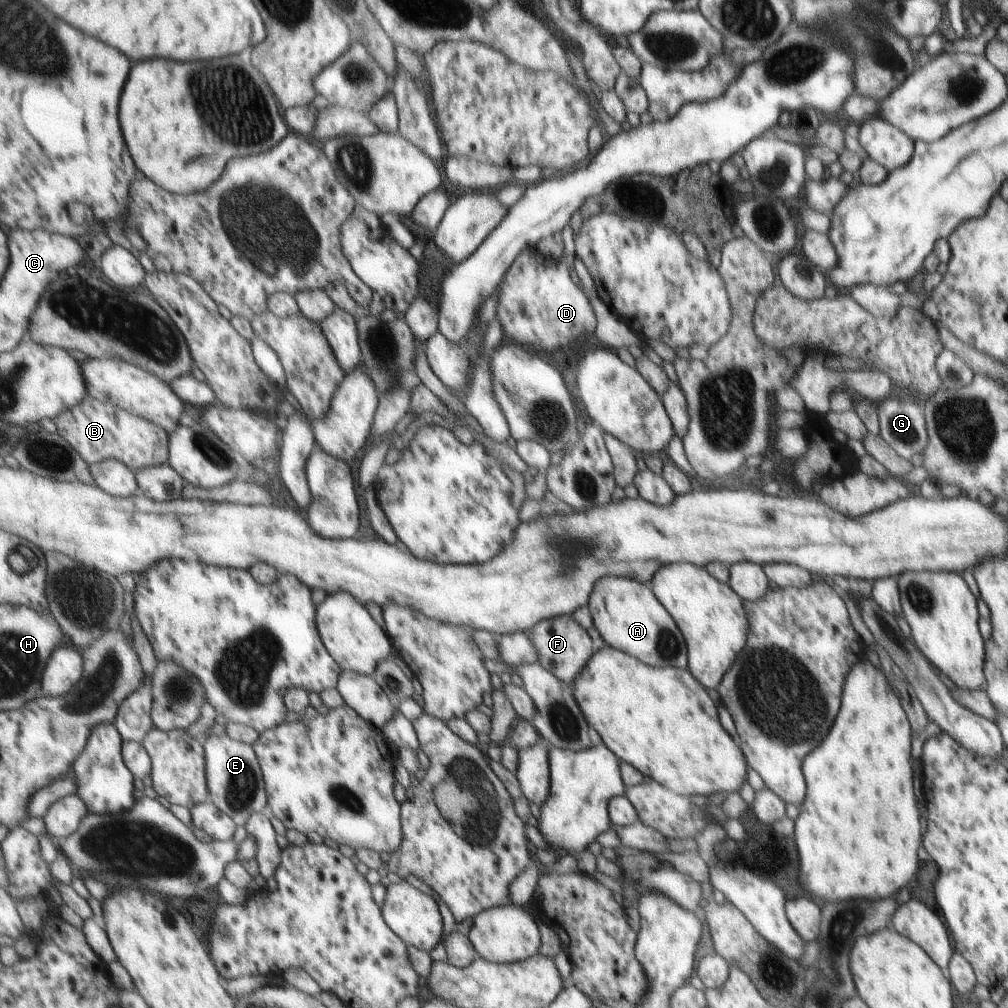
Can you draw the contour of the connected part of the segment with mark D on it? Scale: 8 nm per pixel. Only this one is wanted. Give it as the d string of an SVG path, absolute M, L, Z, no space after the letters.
M569 223L563 230L566 248L562 257L554 259L542 255L535 247L526 248L503 278L496 316L504 334L522 346L554 352L568 346L582 332L595 332L597 318L592 305L569 273L569 264L575 261L573 234Z

